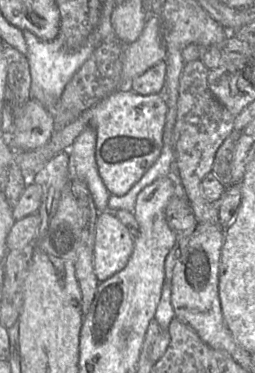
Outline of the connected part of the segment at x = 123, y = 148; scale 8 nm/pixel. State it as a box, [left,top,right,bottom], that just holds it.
[89,90,168,195]

